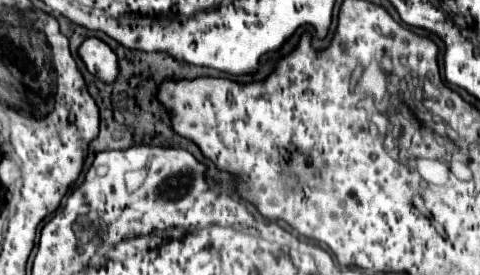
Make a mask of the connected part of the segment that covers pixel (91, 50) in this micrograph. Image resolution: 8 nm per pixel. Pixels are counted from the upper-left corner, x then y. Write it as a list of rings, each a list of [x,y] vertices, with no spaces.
[[[87,38],[81,48],[79,56],[85,62],[87,70],[101,82],[113,84],[119,76],[119,64],[115,52],[101,40],[97,38]]]

